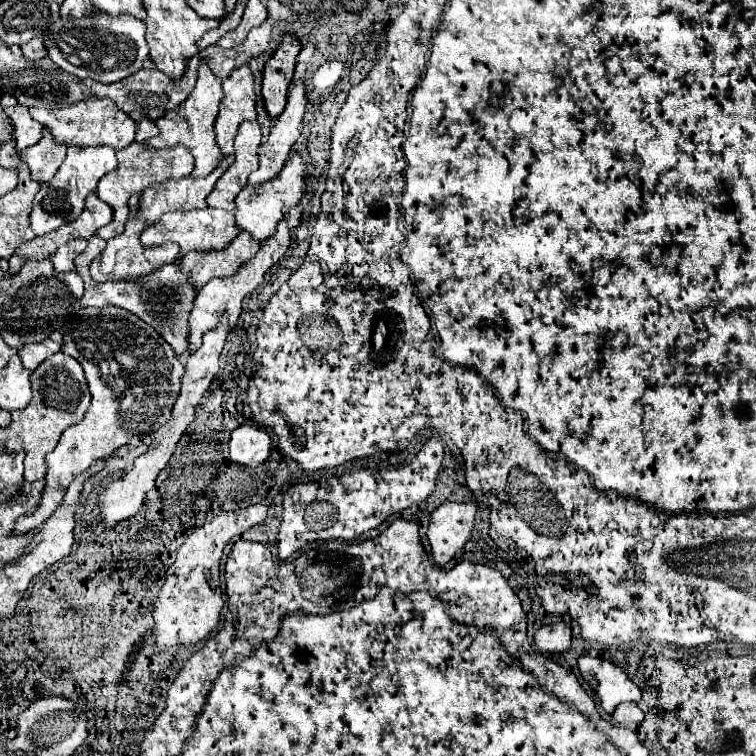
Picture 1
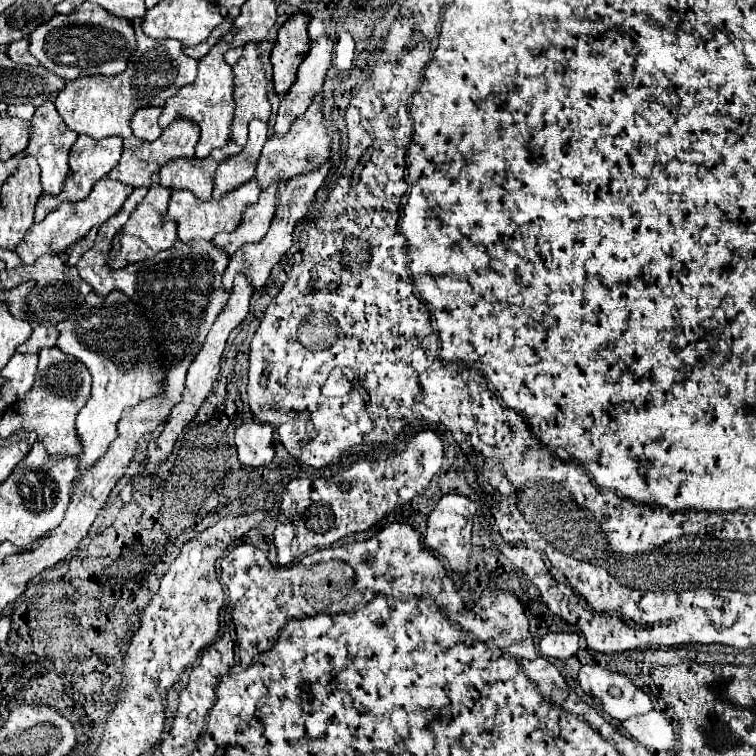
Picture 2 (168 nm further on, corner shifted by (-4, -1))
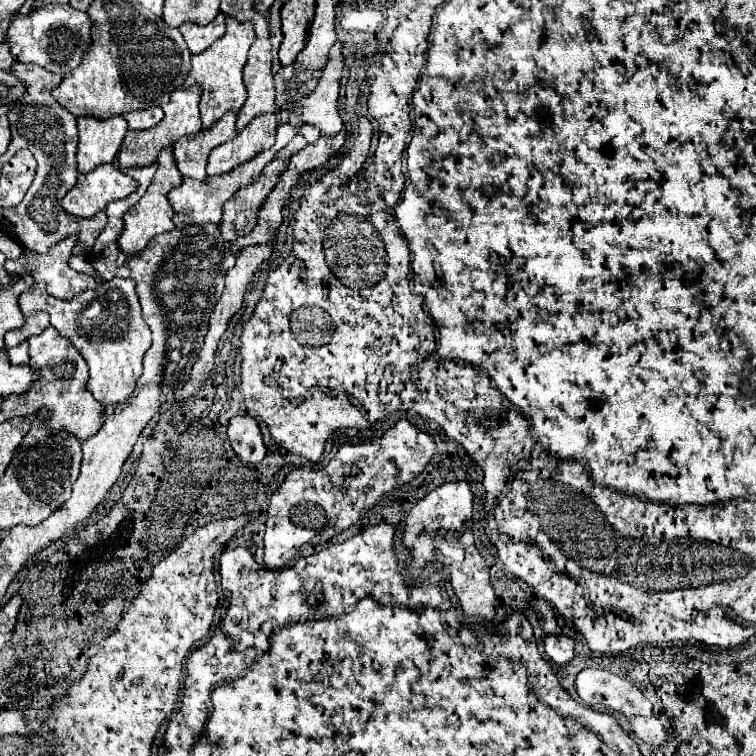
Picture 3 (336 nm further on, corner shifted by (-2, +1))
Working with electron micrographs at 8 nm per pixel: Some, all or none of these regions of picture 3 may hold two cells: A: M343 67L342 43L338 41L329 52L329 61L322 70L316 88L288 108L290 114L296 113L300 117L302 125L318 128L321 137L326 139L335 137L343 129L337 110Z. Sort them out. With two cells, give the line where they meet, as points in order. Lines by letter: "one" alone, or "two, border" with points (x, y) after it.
A: one

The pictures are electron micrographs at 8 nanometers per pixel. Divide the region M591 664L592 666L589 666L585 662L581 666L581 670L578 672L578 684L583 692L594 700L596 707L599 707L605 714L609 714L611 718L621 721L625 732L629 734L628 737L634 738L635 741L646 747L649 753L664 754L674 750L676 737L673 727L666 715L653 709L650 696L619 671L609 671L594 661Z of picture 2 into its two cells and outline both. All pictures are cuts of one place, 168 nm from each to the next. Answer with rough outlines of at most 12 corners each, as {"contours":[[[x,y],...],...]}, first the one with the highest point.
{"contours":[[[594,661],[578,684],[622,722],[654,710],[650,696],[619,671]],[[652,710],[622,721],[649,753],[668,753],[676,737],[662,712]]]}

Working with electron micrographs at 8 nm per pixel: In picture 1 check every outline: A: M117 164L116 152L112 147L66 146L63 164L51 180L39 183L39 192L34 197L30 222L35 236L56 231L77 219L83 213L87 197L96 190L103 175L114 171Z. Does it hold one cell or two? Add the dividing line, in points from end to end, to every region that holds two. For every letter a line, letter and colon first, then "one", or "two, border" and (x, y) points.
A: one

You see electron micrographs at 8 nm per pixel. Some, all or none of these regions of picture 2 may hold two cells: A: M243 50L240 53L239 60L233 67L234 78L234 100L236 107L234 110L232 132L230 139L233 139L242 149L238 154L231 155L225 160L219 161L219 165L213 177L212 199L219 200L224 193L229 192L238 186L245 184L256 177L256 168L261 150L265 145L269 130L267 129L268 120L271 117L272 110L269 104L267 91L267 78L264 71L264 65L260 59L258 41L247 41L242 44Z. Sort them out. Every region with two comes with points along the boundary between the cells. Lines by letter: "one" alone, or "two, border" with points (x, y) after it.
A: two, border (267, 122), (263, 119), (254, 118), (248, 124), (247, 139), (243, 147)

